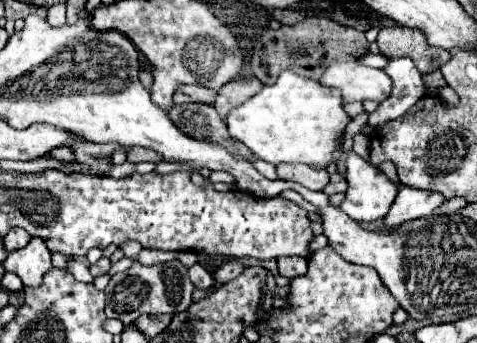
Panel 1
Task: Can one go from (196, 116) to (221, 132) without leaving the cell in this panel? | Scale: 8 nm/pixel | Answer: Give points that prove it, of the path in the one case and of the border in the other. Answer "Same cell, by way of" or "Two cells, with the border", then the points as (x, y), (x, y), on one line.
Same cell, by way of (203, 124)

